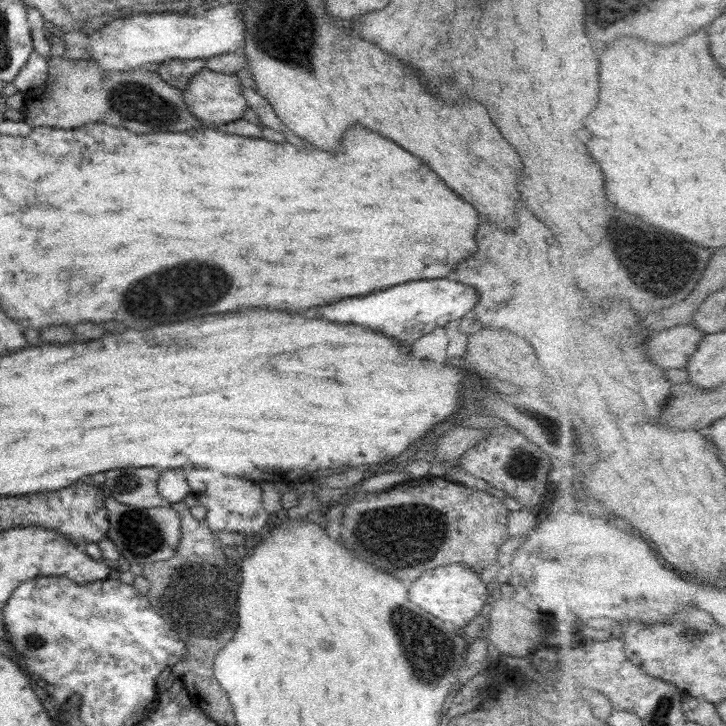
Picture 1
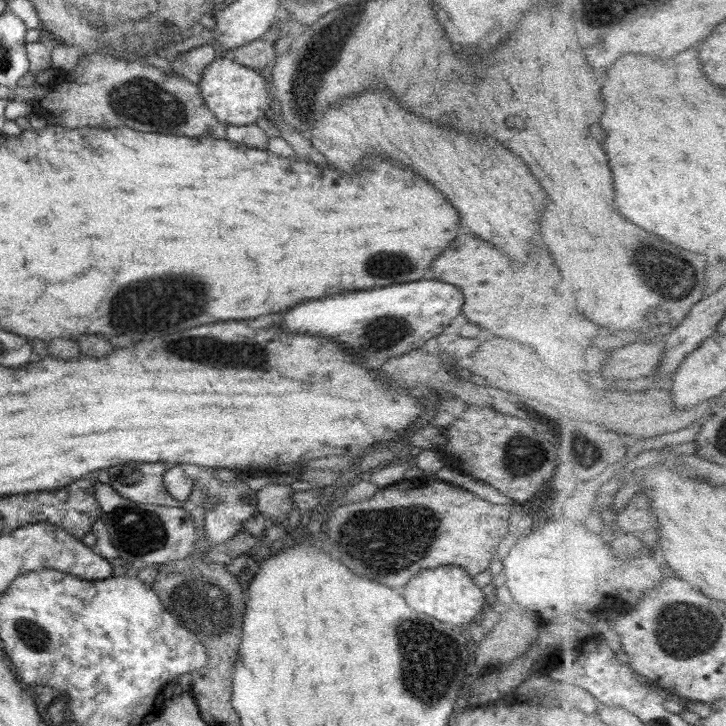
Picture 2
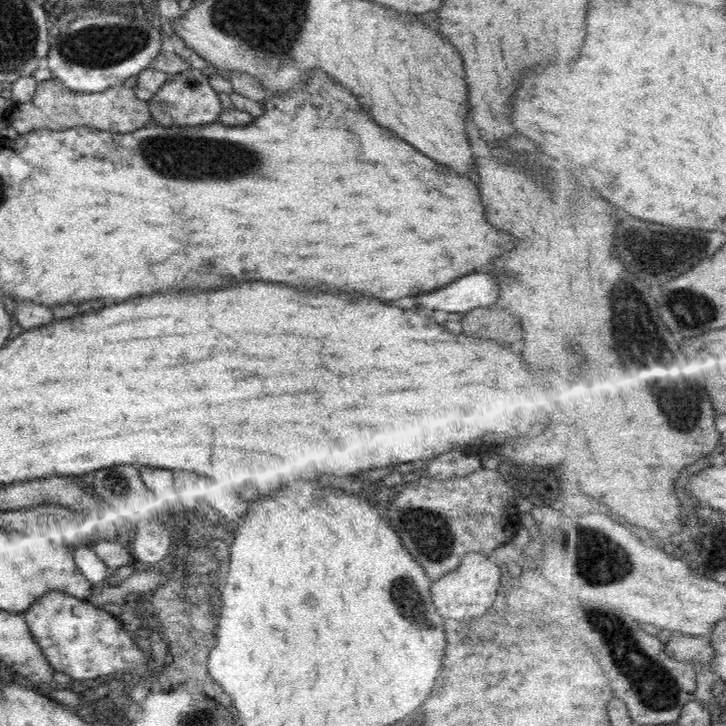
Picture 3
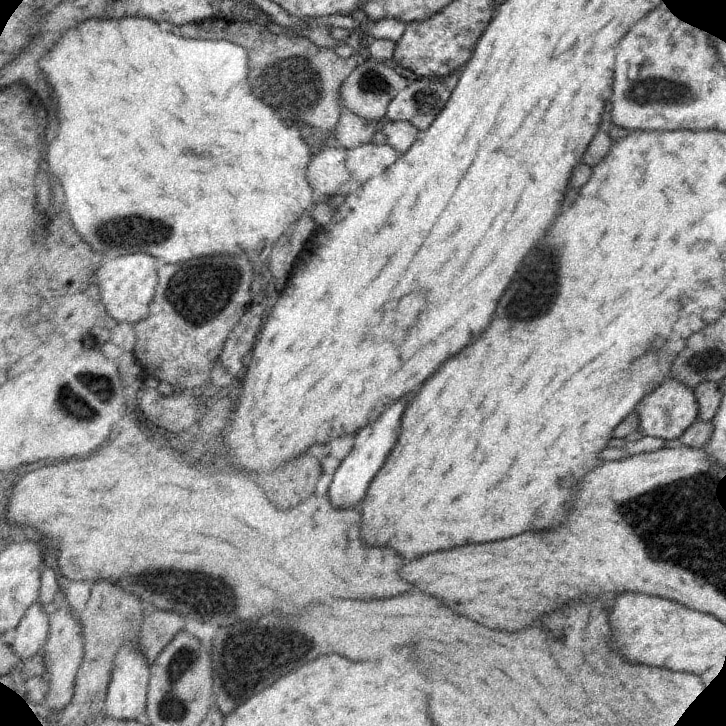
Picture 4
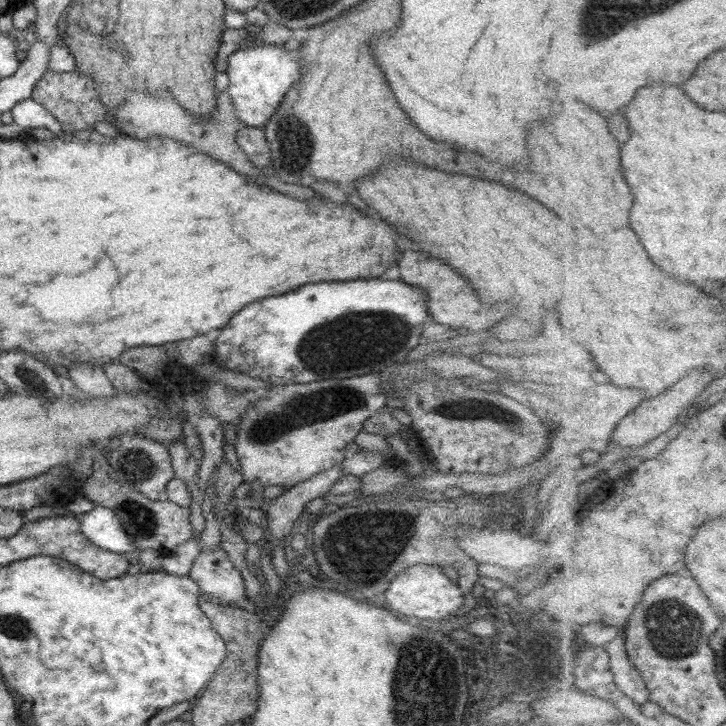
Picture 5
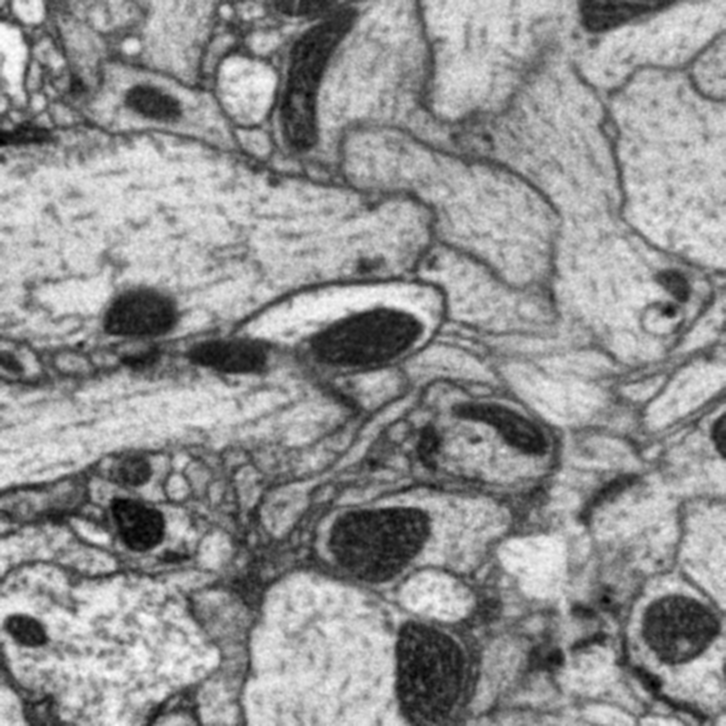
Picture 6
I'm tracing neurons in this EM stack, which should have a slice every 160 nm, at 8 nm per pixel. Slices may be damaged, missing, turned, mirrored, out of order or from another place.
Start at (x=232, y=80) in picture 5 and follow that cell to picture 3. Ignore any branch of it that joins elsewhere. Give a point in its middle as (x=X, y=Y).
(x=187, y=100)

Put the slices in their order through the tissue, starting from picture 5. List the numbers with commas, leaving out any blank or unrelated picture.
5, 6, 2, 1, 4, 3

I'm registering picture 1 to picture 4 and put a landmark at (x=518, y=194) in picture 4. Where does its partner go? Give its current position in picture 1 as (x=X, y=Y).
(x=134, y=355)

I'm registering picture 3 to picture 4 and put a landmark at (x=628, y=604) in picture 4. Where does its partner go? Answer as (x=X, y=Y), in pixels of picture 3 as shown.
(x=369, y=6)

